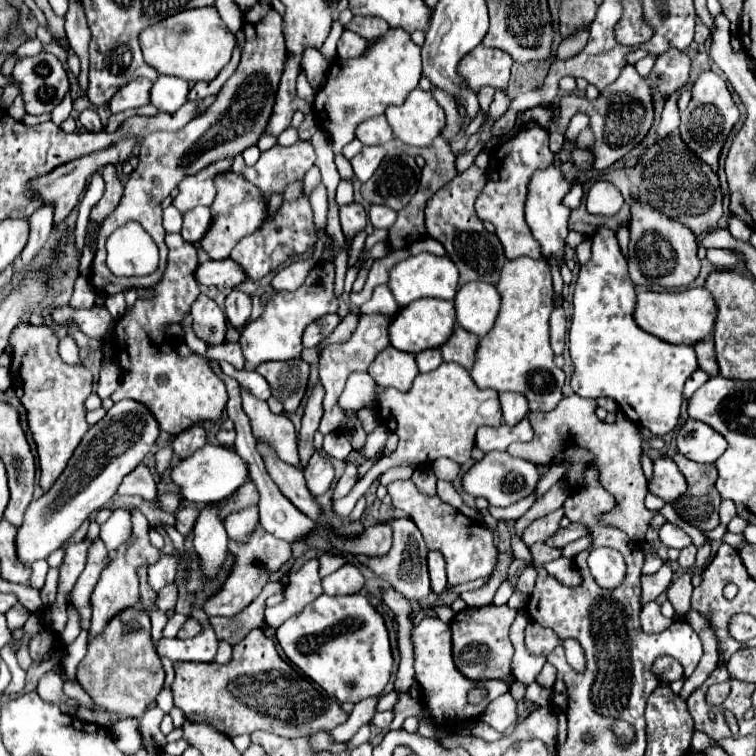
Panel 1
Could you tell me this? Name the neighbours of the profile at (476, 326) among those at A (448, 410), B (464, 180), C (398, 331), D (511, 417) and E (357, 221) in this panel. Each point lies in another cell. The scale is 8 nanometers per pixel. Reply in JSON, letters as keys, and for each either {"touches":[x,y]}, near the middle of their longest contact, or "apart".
{"A":"apart","B":{"touches":[478,280]},"C":{"touches":[455,311]},"D":"apart","E":"apart"}

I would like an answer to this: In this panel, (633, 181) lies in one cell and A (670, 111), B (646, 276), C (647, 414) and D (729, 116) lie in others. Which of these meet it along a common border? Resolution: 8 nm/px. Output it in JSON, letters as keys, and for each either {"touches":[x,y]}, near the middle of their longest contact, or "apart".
{"A":{"touches":[666,135]},"B":{"touches":[661,213]},"C":{"touches":[604,226]},"D":{"touches":[695,152]}}

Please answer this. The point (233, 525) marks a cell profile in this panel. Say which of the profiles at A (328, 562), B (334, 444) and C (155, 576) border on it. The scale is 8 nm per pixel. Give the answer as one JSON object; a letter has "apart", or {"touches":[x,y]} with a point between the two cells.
{"A":"apart","B":"apart","C":"apart"}

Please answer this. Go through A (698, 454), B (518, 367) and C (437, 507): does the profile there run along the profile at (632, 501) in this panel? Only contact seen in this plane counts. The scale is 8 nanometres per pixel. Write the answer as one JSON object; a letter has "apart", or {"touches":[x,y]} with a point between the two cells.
{"A":"apart","B":{"touches":[550,409]},"C":"apart"}

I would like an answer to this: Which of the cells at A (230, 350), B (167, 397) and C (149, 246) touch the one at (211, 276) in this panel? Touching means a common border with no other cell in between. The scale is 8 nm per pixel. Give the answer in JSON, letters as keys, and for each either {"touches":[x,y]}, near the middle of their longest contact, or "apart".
{"A":"apart","B":{"touches":[193,274]},"C":"apart"}

